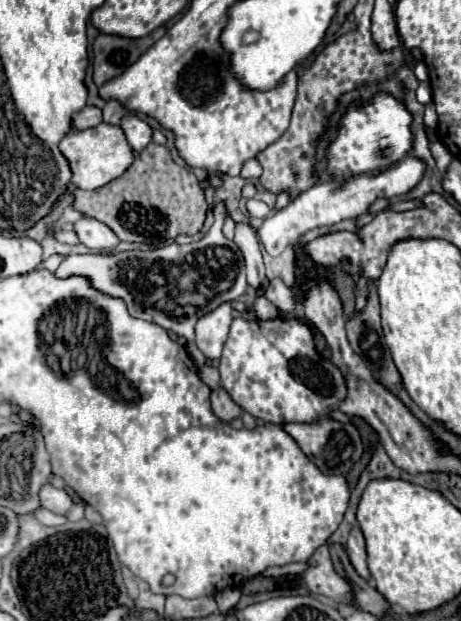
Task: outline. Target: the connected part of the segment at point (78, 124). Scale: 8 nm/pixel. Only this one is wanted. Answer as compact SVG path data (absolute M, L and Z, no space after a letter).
M92 106L82 108L80 112L76 112L72 116L72 130L68 134L80 132L80 130L86 130L86 128L94 128L100 122L102 122L102 116L100 116L100 110L98 108L92 108Z

